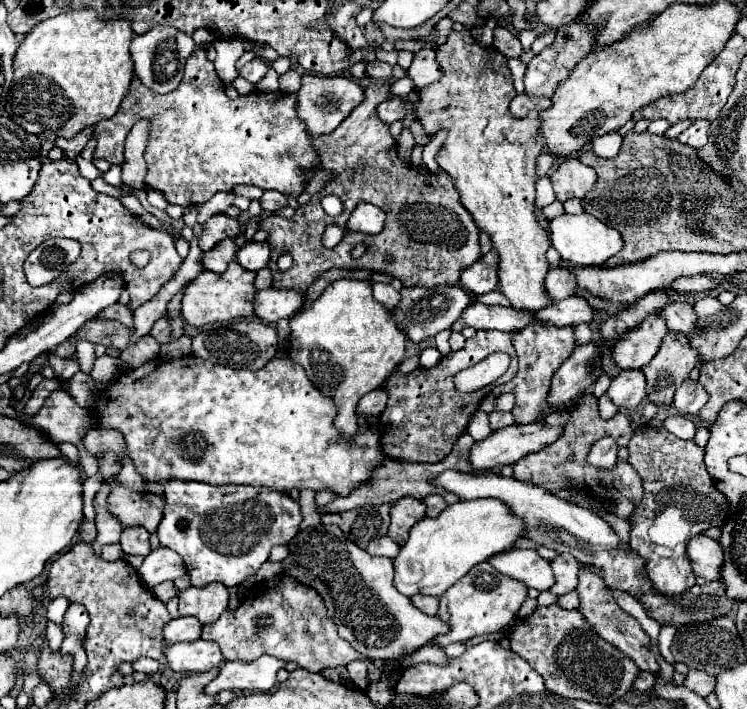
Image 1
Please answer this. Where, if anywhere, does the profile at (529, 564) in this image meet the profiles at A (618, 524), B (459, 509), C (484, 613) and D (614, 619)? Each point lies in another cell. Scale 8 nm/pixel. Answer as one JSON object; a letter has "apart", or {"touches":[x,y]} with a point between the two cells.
{"A":"apart","B":{"touches":[501,553]},"C":{"touches":[507,575]},"D":"apart"}

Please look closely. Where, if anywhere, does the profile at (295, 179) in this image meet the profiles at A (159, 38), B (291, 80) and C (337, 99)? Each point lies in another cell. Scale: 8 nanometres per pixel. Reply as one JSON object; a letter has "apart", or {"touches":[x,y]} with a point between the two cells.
{"A":{"touches":[169,91]},"B":{"touches":[287,92]},"C":{"touches":[300,118]}}

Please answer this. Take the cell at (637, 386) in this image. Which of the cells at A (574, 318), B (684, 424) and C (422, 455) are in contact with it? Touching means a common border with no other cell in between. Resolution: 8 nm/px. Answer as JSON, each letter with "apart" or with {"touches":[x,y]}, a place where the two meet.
{"A":"apart","B":"apart","C":"apart"}

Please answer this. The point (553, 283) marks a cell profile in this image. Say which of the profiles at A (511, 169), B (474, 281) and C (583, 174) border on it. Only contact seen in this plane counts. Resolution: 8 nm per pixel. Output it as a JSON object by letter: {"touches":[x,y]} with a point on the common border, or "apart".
{"A":{"touches":[544,286]},"B":"apart","C":"apart"}

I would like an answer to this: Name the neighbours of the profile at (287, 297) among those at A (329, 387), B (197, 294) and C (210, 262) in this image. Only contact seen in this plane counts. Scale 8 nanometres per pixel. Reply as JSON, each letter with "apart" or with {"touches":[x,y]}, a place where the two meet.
{"A":{"touches":[297,312]},"B":{"touches":[253,304]},"C":"apart"}

